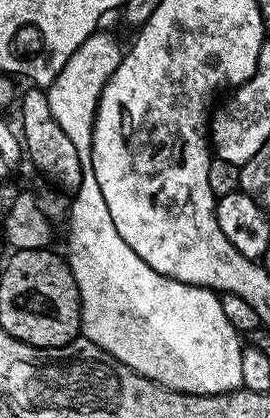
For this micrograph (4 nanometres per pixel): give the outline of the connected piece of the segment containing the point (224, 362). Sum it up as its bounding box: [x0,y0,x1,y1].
[46,29,244,395]

